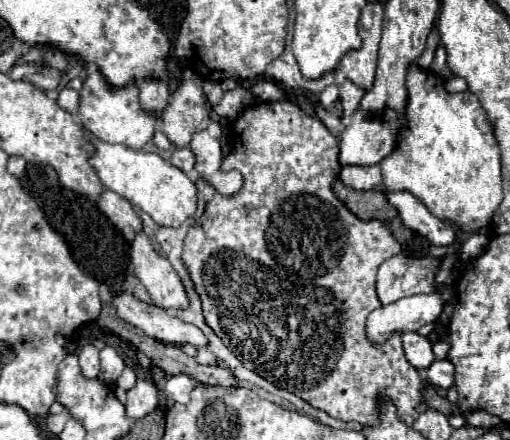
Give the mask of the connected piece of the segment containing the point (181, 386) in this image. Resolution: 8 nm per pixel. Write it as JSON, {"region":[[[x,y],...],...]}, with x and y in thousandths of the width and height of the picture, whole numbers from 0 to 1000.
{"region":[[[341,852],[325,866],[322,880],[322,898],[345,916],[369,916],[373,911],[373,893],[376,884],[388,875],[384,861],[369,857],[369,852]]]}

